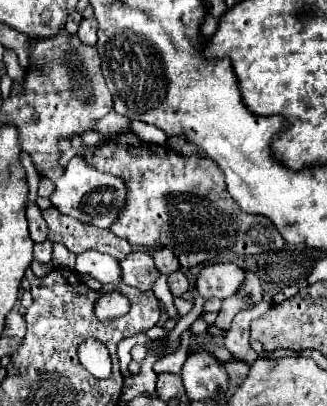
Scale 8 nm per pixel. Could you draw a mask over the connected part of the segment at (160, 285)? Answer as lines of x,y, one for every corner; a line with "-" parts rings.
160,275
160,279
154,281
152,291
154,291
154,295
166,305
168,315
170,315
170,317
176,317
178,311
176,311
176,307
174,307
174,295
170,295
170,289
168,289
168,283
166,283
166,277
164,277
164,275

